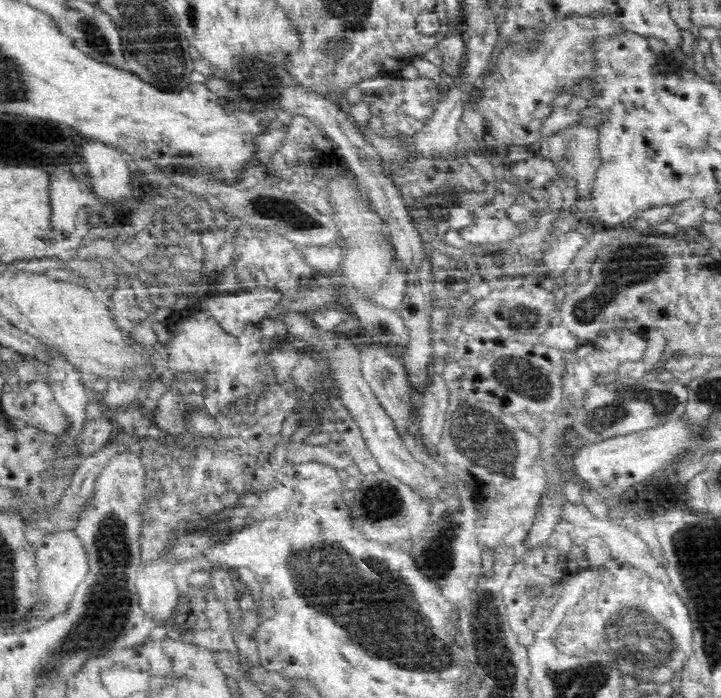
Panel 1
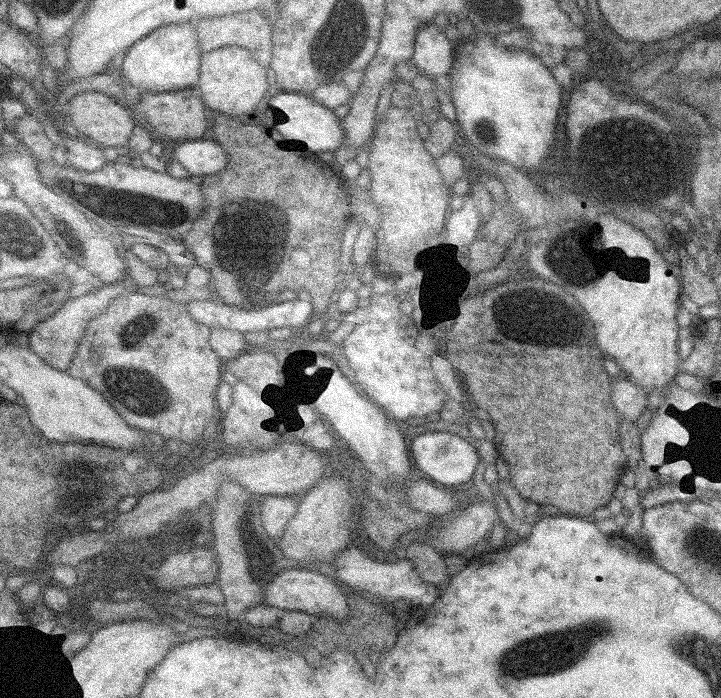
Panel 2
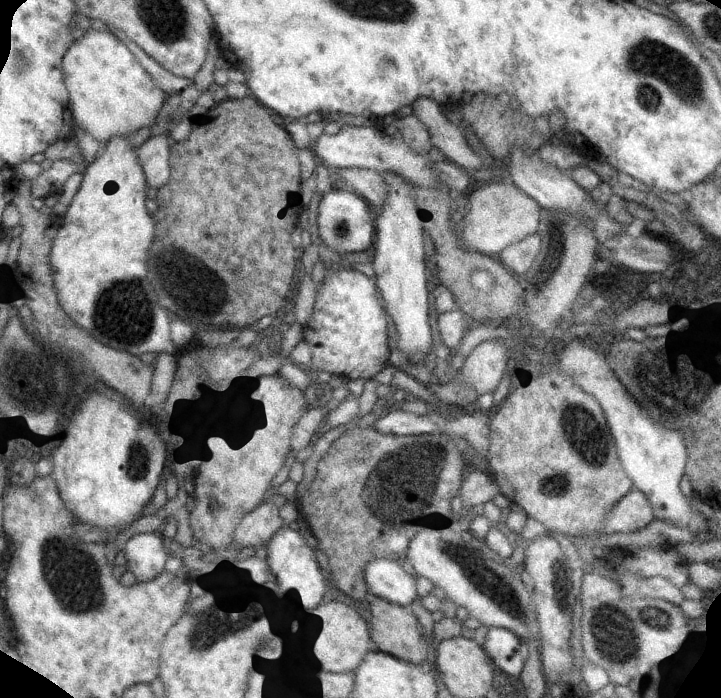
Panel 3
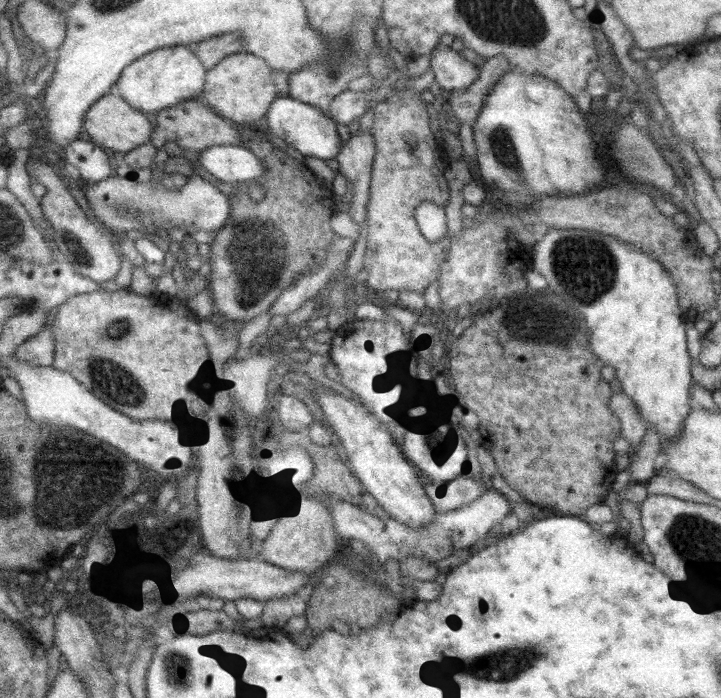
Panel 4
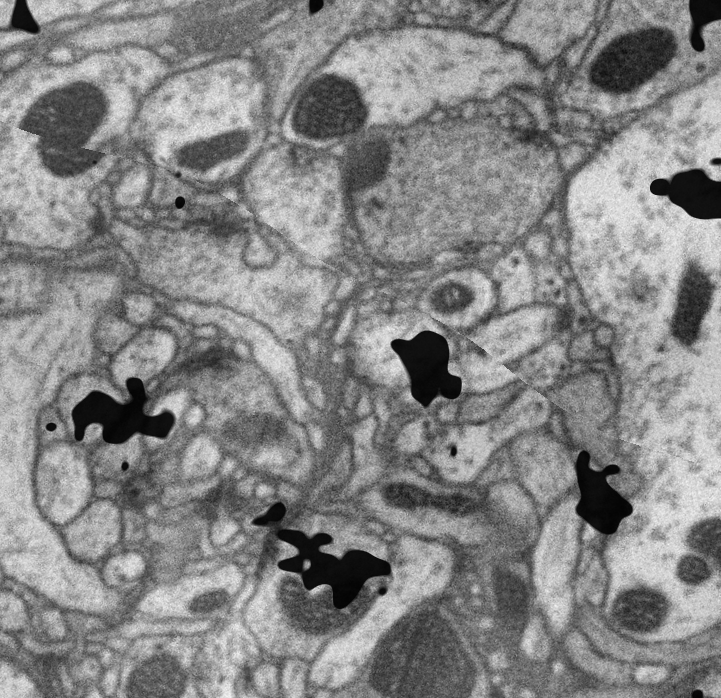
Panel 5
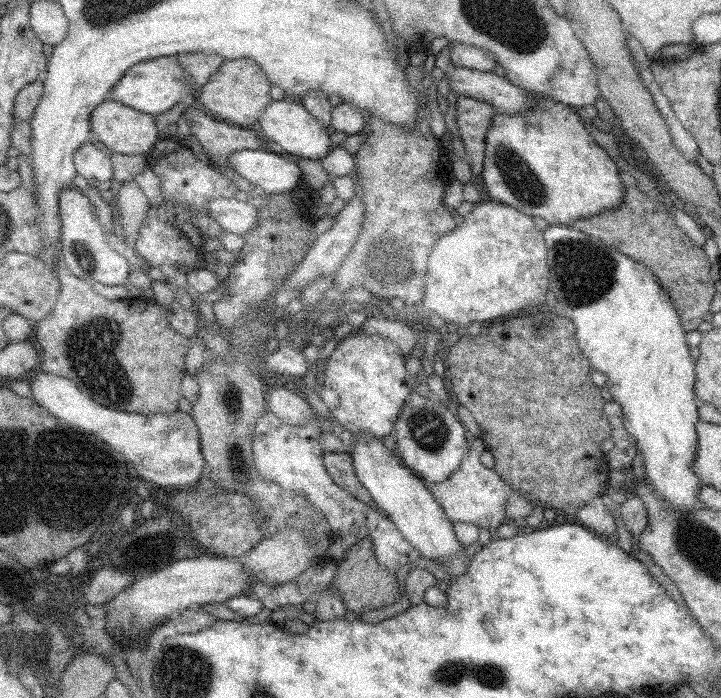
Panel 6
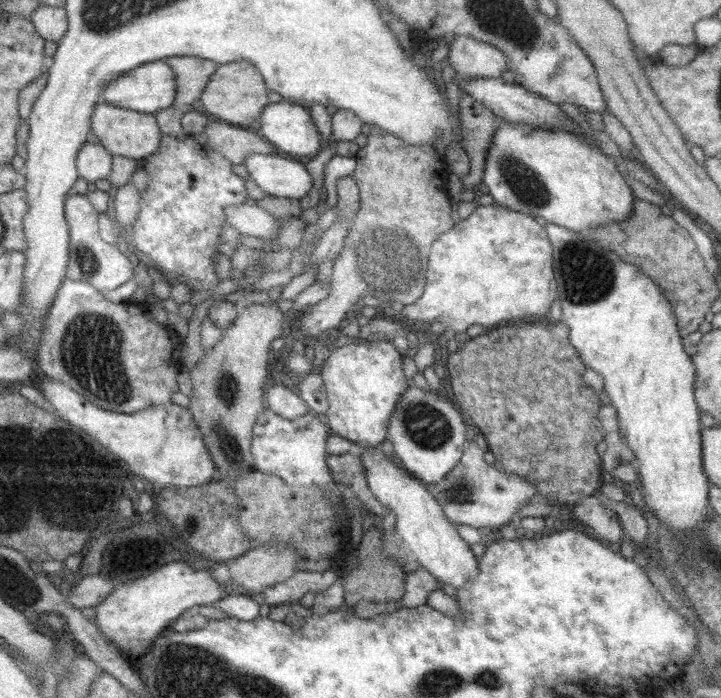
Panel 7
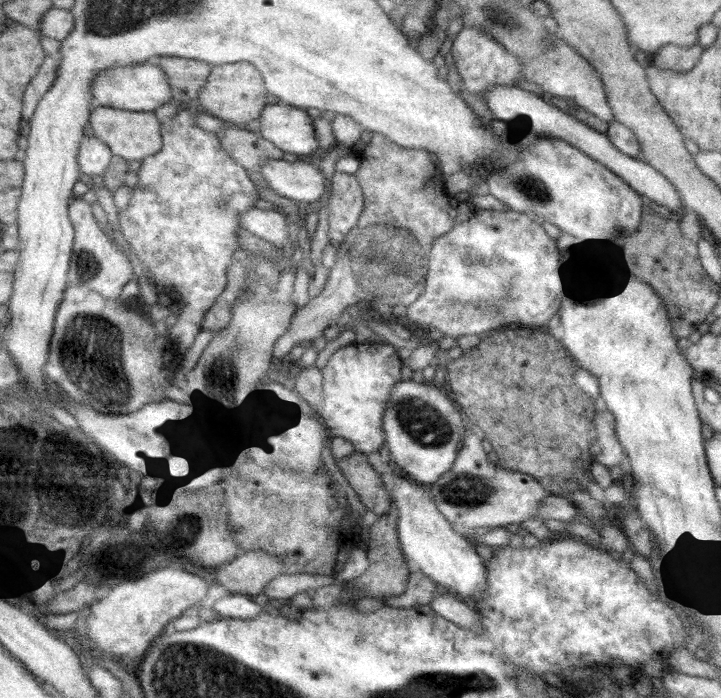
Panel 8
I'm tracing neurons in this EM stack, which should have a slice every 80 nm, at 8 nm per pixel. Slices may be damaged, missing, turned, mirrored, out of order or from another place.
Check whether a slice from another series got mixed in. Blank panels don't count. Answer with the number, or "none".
1

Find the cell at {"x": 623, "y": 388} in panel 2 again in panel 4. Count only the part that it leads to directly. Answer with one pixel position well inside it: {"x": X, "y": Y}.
{"x": 633, "y": 427}

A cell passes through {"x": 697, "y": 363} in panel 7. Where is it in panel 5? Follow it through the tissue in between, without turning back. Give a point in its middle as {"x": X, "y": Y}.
{"x": 442, "y": 1}

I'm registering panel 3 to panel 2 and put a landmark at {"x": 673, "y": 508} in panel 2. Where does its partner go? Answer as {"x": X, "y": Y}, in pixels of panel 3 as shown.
{"x": 173, "y": 64}

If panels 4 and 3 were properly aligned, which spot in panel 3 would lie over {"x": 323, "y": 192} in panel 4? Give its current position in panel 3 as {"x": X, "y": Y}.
{"x": 315, "y": 504}

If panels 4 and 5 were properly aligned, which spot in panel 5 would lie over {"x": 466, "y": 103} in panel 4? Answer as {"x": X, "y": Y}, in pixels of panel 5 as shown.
{"x": 159, "y": 190}

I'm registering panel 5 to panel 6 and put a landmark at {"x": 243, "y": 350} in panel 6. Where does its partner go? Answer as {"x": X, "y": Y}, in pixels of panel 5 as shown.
{"x": 343, "y": 468}

